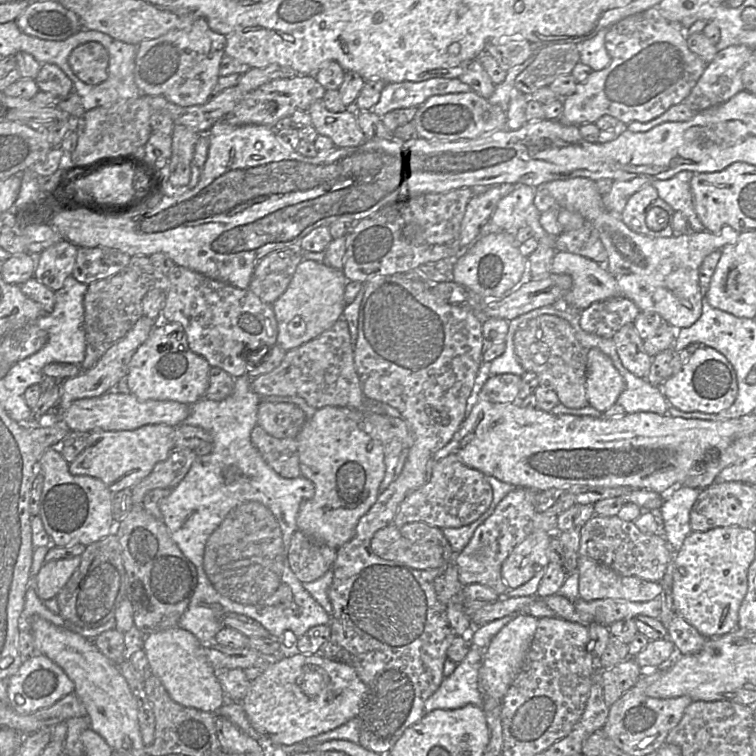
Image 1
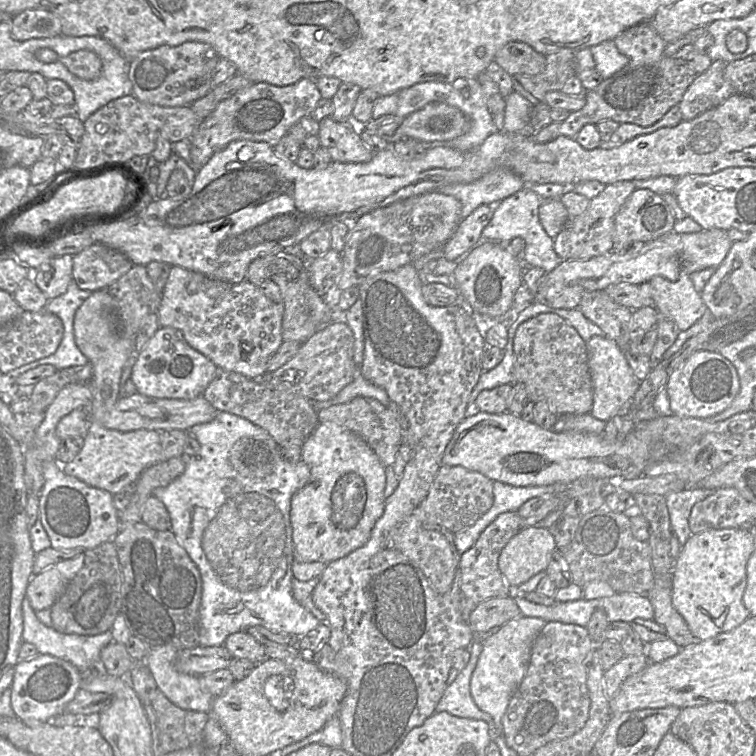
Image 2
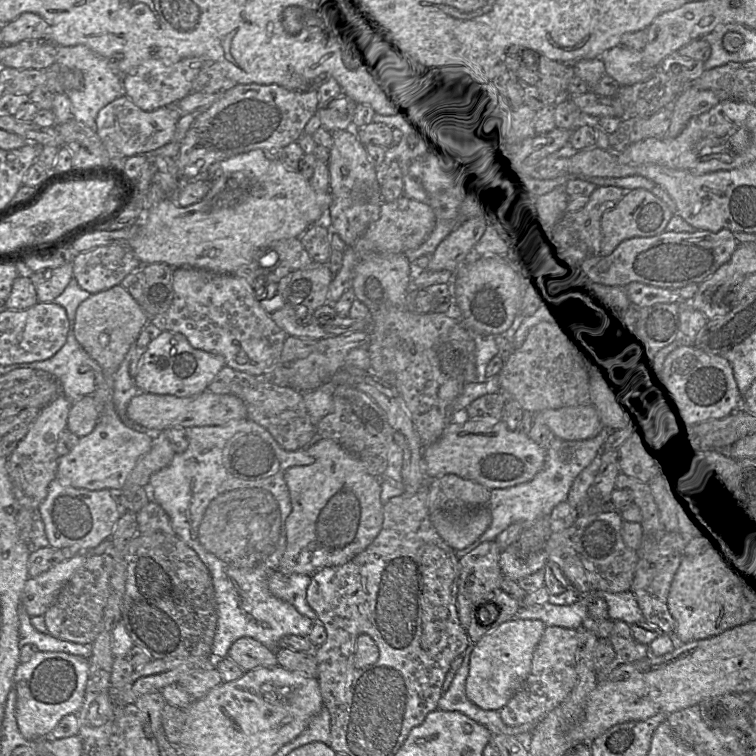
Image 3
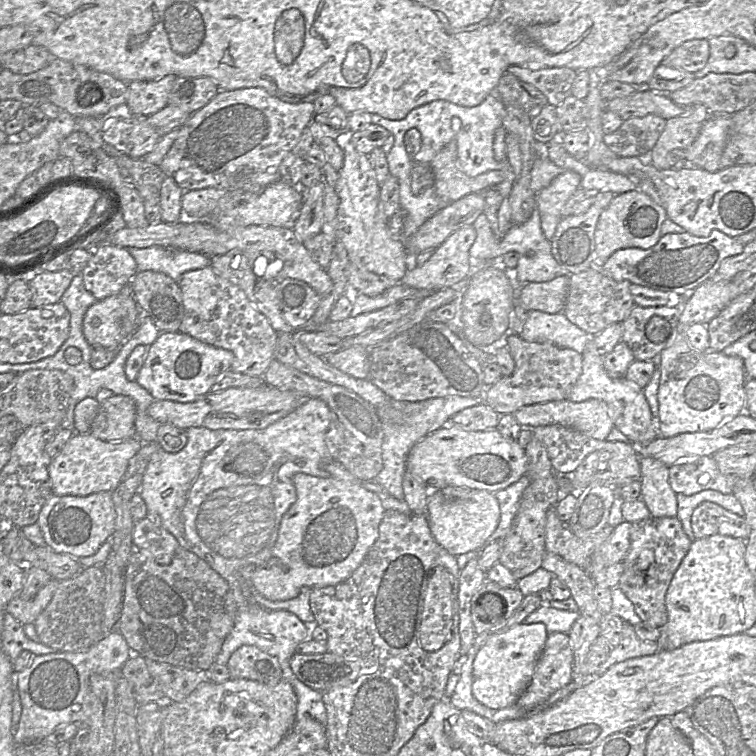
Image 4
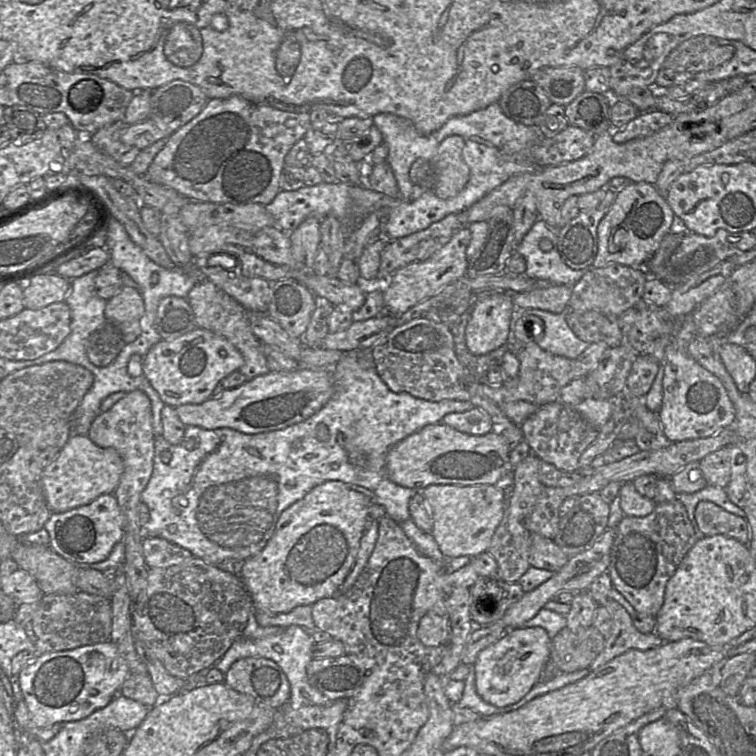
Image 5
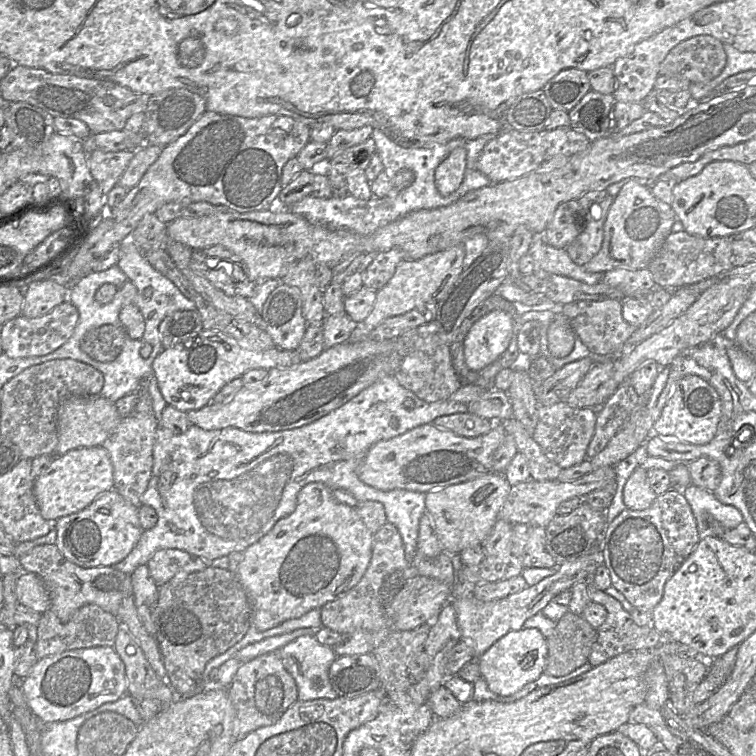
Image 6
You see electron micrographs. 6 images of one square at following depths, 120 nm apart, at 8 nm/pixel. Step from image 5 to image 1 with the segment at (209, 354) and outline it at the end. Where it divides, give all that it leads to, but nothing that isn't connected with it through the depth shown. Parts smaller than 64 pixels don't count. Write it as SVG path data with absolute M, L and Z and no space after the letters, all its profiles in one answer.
M155 322L147 340L132 356L125 376L131 394L139 400L177 401L191 405L203 398L211 366L191 351L184 329L177 322Z

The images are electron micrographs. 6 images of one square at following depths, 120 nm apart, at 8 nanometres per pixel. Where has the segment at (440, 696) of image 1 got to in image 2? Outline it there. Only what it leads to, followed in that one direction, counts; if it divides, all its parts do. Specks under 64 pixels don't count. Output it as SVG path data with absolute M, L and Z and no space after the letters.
M481 640L472 641L468 647L469 661L459 671L455 680L445 687L443 695L436 705L435 712L445 711L461 718L483 720L489 725L491 736L494 732L493 718L478 708L470 692L470 679L482 651L481 643Z

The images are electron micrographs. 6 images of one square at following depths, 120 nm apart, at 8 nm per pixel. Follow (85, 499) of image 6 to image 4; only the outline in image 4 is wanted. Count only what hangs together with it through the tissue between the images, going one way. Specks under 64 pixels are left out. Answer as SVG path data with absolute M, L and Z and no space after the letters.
M90 432L74 433L49 465L52 493L58 496L87 496L102 491L114 491L130 459L140 450L142 444L137 437L106 442L94 437Z

